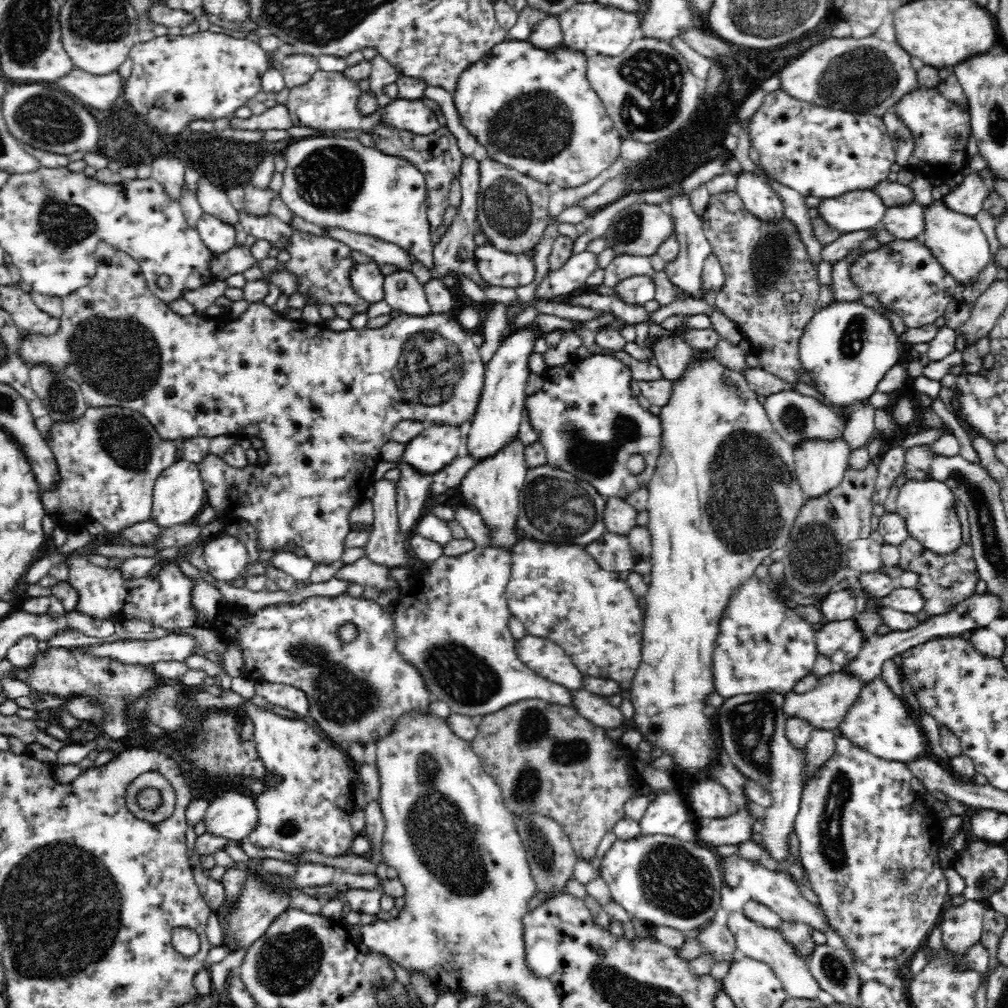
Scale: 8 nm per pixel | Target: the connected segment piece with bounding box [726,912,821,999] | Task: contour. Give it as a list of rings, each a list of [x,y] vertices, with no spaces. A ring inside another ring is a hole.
[[[728,912],[726,922],[727,928],[731,930],[735,938],[740,956],[748,956],[767,964],[783,983],[784,991],[791,998],[818,999],[821,990],[810,975],[808,962],[796,954],[796,951],[783,940],[776,929],[760,925],[742,912]]]

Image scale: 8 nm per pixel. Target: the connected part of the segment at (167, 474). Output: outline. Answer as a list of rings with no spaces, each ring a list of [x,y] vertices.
[[[182,459],[165,468],[156,479],[153,489],[153,520],[162,528],[192,523],[206,506],[206,491],[199,465]]]

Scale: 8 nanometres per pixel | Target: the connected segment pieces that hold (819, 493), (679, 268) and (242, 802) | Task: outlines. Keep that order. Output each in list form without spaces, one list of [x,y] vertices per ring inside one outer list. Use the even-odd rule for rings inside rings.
[[[843,438],[834,440],[834,442],[808,440],[808,442],[804,442],[798,448],[793,449],[795,477],[799,482],[800,489],[802,489],[802,495],[807,501],[819,500],[840,486],[847,470],[850,453],[851,450]]]
[[[680,193],[672,197],[671,206],[672,212],[670,216],[673,224],[673,233],[676,234],[679,249],[673,259],[666,261],[664,272],[672,284],[679,286],[682,291],[686,291],[692,298],[700,301],[699,288],[701,287],[700,277],[703,271],[703,262],[707,256],[713,253],[712,247],[703,231],[703,219],[692,212],[687,193]]]
[[[230,790],[204,808],[206,832],[216,838],[239,842],[248,836],[257,821],[254,799]]]

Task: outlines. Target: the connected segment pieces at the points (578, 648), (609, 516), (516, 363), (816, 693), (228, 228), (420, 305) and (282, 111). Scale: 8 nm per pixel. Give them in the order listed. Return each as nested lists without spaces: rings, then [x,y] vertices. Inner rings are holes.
[[[523,536],[513,548],[511,560],[507,605],[512,616],[522,622],[526,633],[552,640],[562,647],[583,675],[612,679],[620,688],[630,689],[640,662],[643,614],[627,581],[620,580],[616,572],[603,570],[579,543],[553,544]]]
[[[612,495],[606,497],[606,510],[604,512],[605,529],[618,535],[627,535],[637,526],[638,511],[624,499]]]
[[[529,325],[513,328],[511,334],[500,342],[494,356],[485,364],[482,395],[466,442],[467,455],[476,463],[496,456],[508,444],[512,444],[516,438],[519,438],[518,428],[520,428],[525,408],[524,387],[527,376],[530,374],[527,358],[533,352],[533,346],[538,336],[541,335],[529,328]]]
[[[836,668],[832,673],[818,678],[816,686],[813,686],[812,690],[802,694],[794,691],[785,694],[781,712],[785,714],[786,718],[797,718],[797,720],[805,722],[813,731],[836,730],[863,686],[864,684],[861,684],[859,680],[846,676]]]
[[[203,213],[195,229],[205,248],[213,254],[222,254],[236,246],[234,226],[218,220],[211,214]]]
[[[397,270],[384,280],[385,302],[394,310],[414,316],[428,316],[431,308],[426,301],[423,285],[411,270]]]
[[[278,104],[273,108],[267,108],[260,115],[252,115],[245,119],[229,118],[232,129],[244,130],[288,130],[292,126],[288,116],[288,110],[283,104]]]

